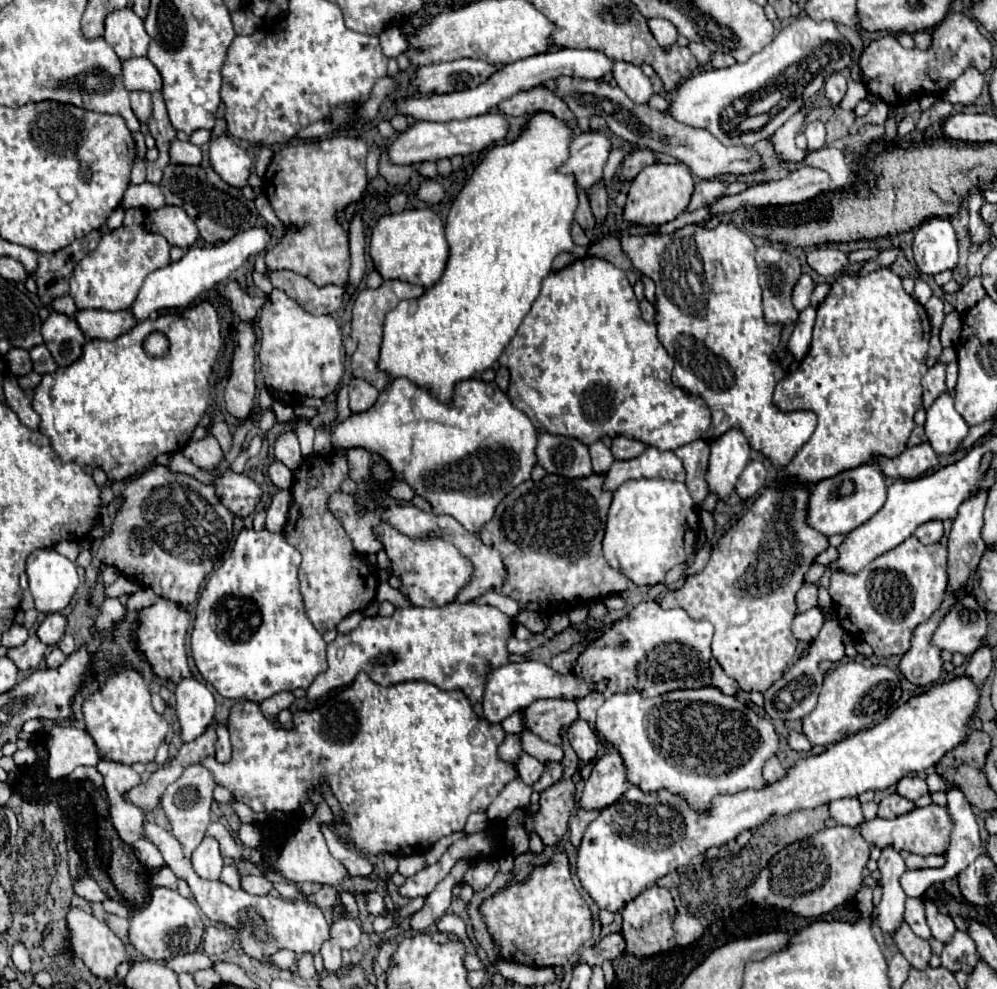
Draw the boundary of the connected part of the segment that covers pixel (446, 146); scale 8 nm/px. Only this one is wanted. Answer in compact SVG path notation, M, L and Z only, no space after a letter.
M488 112L482 116L466 118L466 120L450 120L450 122L416 122L408 130L396 134L386 148L388 162L392 164L422 164L436 162L440 158L452 158L456 154L474 154L490 144L502 140L508 130L508 120L500 112Z

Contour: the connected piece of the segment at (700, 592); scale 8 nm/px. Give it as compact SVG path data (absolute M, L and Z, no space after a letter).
M782 480L766 488L752 508L718 540L706 568L686 578L684 586L666 592L662 608L684 608L694 618L708 618L714 626L712 654L742 690L766 692L796 652L790 630L796 616L796 592L816 554L828 548L826 536L806 524L810 488Z

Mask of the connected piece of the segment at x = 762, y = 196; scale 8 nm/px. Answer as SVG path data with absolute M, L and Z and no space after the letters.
M800 168L796 172L792 172L790 176L786 176L784 180L774 180L774 182L766 182L766 184L756 184L740 194L734 196L722 196L716 202L712 202L710 210L708 210L708 218L710 216L720 216L724 212L734 212L738 208L744 206L770 206L770 204L790 204L790 202L806 202L814 196L818 196L820 192L828 190L828 174L824 170L818 168Z

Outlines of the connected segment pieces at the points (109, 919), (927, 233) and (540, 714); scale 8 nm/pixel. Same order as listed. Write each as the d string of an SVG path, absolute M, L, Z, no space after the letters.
M104 914L104 922L108 924L108 928L112 928L112 932L126 942L126 932L128 932L128 920L120 918L120 916L112 916L112 914Z
M948 216L926 218L914 230L914 260L922 274L938 274L958 264L958 240Z
M564 698L534 700L526 710L526 726L532 734L540 736L544 742L562 744L562 730L578 718L576 702Z

